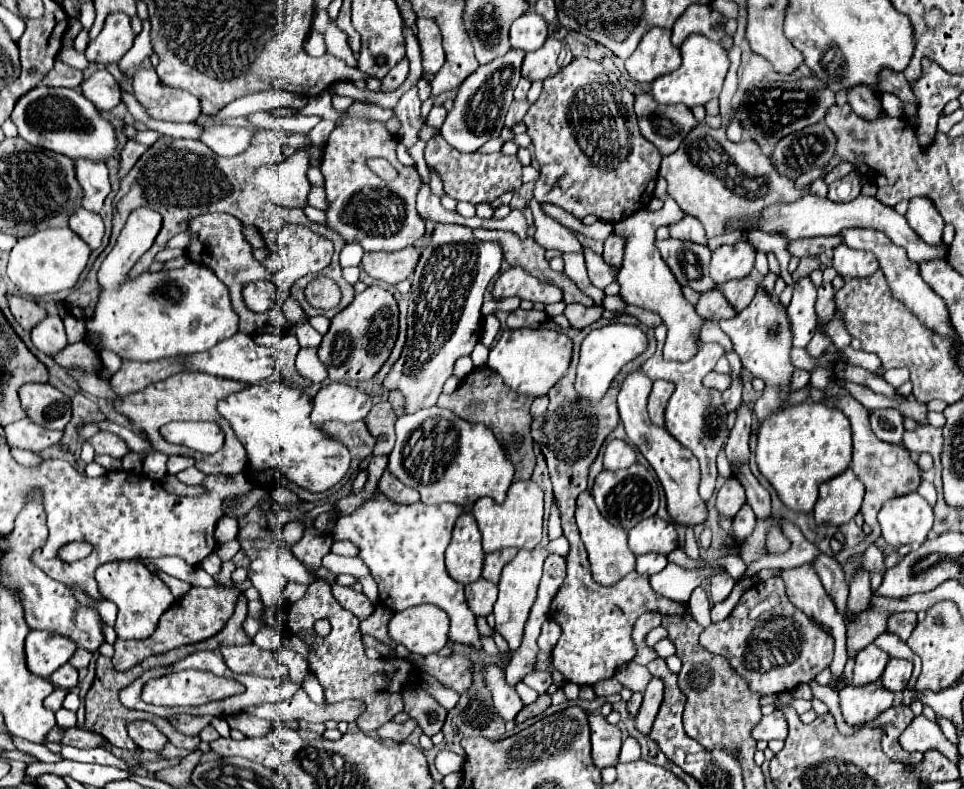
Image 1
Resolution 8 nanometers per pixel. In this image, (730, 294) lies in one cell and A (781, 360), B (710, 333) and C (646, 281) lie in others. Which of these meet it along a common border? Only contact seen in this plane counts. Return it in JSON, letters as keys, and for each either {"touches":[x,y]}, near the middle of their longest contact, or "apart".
{"A":{"touches":[750,301]},"B":"apart","C":"apart"}

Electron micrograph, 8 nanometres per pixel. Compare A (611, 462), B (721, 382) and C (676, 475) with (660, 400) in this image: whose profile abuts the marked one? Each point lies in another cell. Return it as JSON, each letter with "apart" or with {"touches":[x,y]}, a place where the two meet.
{"A":"apart","B":"apart","C":{"touches":[647,410]}}

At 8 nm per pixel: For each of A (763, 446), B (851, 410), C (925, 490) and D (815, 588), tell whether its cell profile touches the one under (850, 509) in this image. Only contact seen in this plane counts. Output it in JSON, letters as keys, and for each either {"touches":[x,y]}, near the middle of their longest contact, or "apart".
{"A":{"touches":[824,482]},"B":{"touches":[862,484]},"C":"apart","D":"apart"}

